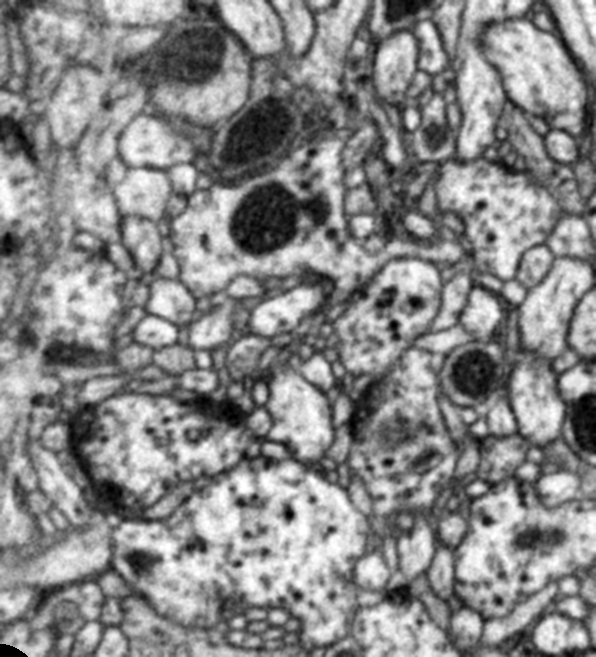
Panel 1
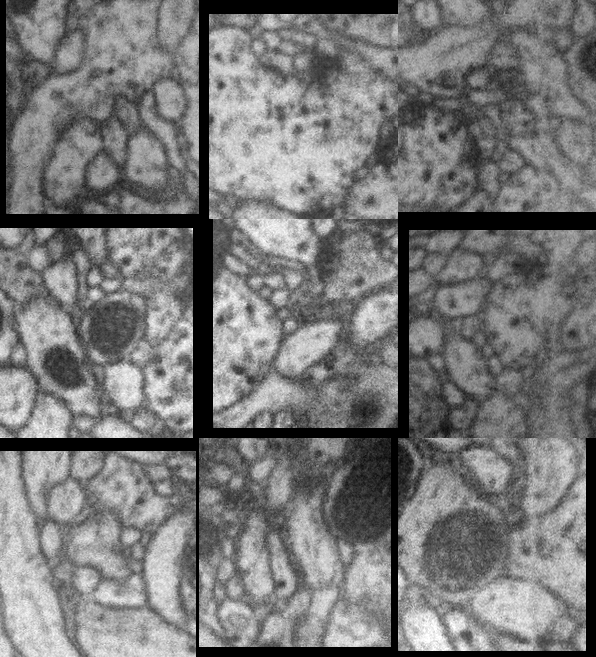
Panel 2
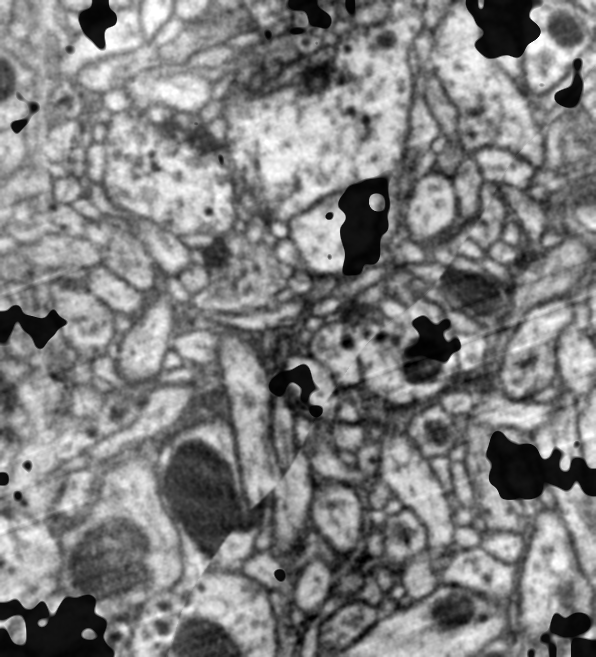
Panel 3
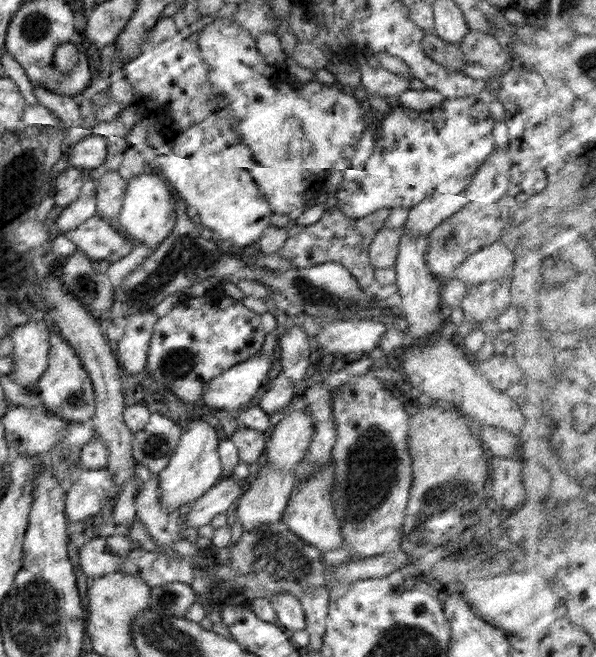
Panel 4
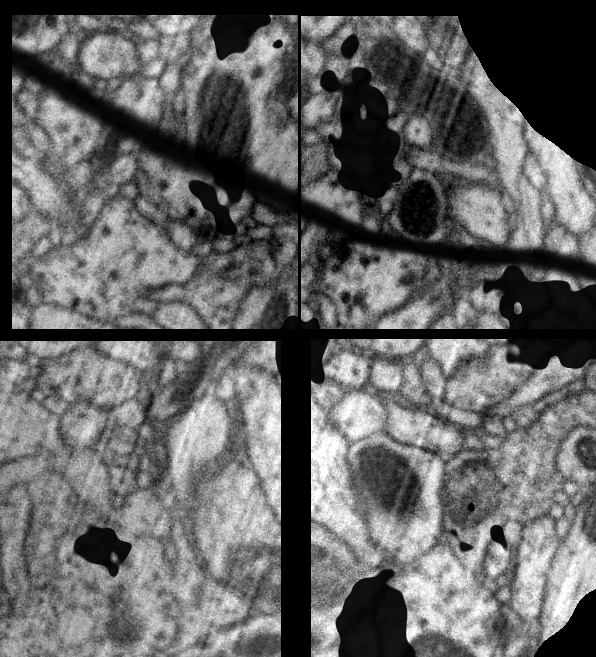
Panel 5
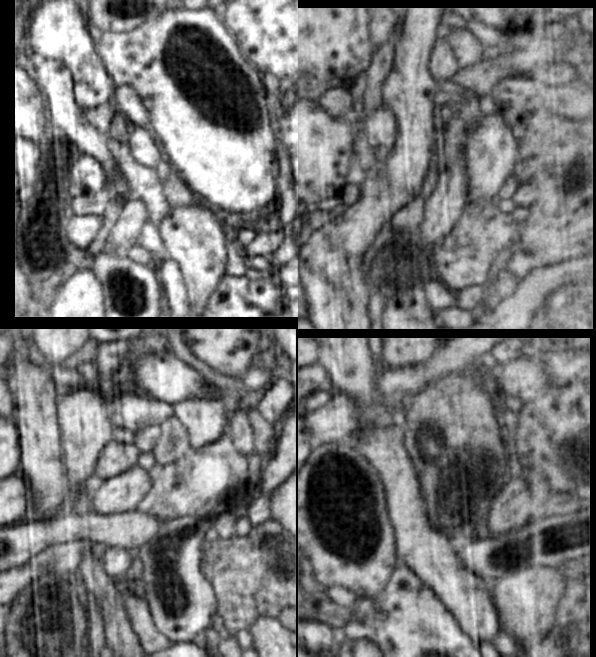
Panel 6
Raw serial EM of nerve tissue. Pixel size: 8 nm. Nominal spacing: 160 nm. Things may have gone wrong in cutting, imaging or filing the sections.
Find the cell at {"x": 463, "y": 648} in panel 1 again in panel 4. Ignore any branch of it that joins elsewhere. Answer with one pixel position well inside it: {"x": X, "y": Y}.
{"x": 107, "y": 19}

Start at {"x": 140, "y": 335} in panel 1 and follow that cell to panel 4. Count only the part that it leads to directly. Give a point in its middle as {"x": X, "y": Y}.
{"x": 490, "y": 263}

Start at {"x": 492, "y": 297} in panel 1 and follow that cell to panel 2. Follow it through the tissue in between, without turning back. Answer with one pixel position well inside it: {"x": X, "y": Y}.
{"x": 122, "y": 384}

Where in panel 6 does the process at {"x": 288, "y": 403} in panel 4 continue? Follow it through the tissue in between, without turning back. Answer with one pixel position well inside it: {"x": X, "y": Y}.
{"x": 303, "y": 381}

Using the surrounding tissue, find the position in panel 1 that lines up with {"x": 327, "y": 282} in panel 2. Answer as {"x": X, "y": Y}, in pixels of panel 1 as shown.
{"x": 273, "y": 359}

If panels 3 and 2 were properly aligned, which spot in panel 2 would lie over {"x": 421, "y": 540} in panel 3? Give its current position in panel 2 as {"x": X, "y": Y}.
{"x": 181, "y": 566}

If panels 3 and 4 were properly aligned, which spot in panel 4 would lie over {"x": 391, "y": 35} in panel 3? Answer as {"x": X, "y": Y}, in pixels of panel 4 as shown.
{"x": 205, "y": 23}

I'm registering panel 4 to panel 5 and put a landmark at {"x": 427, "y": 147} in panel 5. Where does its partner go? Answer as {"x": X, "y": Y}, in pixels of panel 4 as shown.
{"x": 50, "y": 254}

